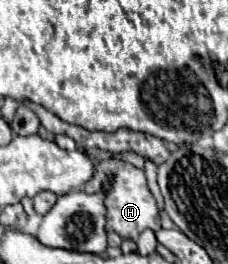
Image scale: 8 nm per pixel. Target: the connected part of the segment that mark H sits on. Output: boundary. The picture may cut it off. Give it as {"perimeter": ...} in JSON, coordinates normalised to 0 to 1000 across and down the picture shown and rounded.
{"perimeter":[[[461,602],[425,617],[425,640],[399,670],[399,686],[382,686],[373,723],[382,731],[425,731],[443,723],[443,701],[461,686],[469,655],[504,655],[504,701],[478,723],[478,739],[461,746],[461,784],[469,784],[469,875],[513,883],[531,905],[575,905],[601,913],[610,890],[636,867],[671,867],[697,875],[706,867],[706,837],[697,837],[697,792],[689,792],[689,761],[671,746],[671,731],[645,708],[645,678],[636,678],[636,648],[601,640],[548,610],[513,610],[513,602]]]}

